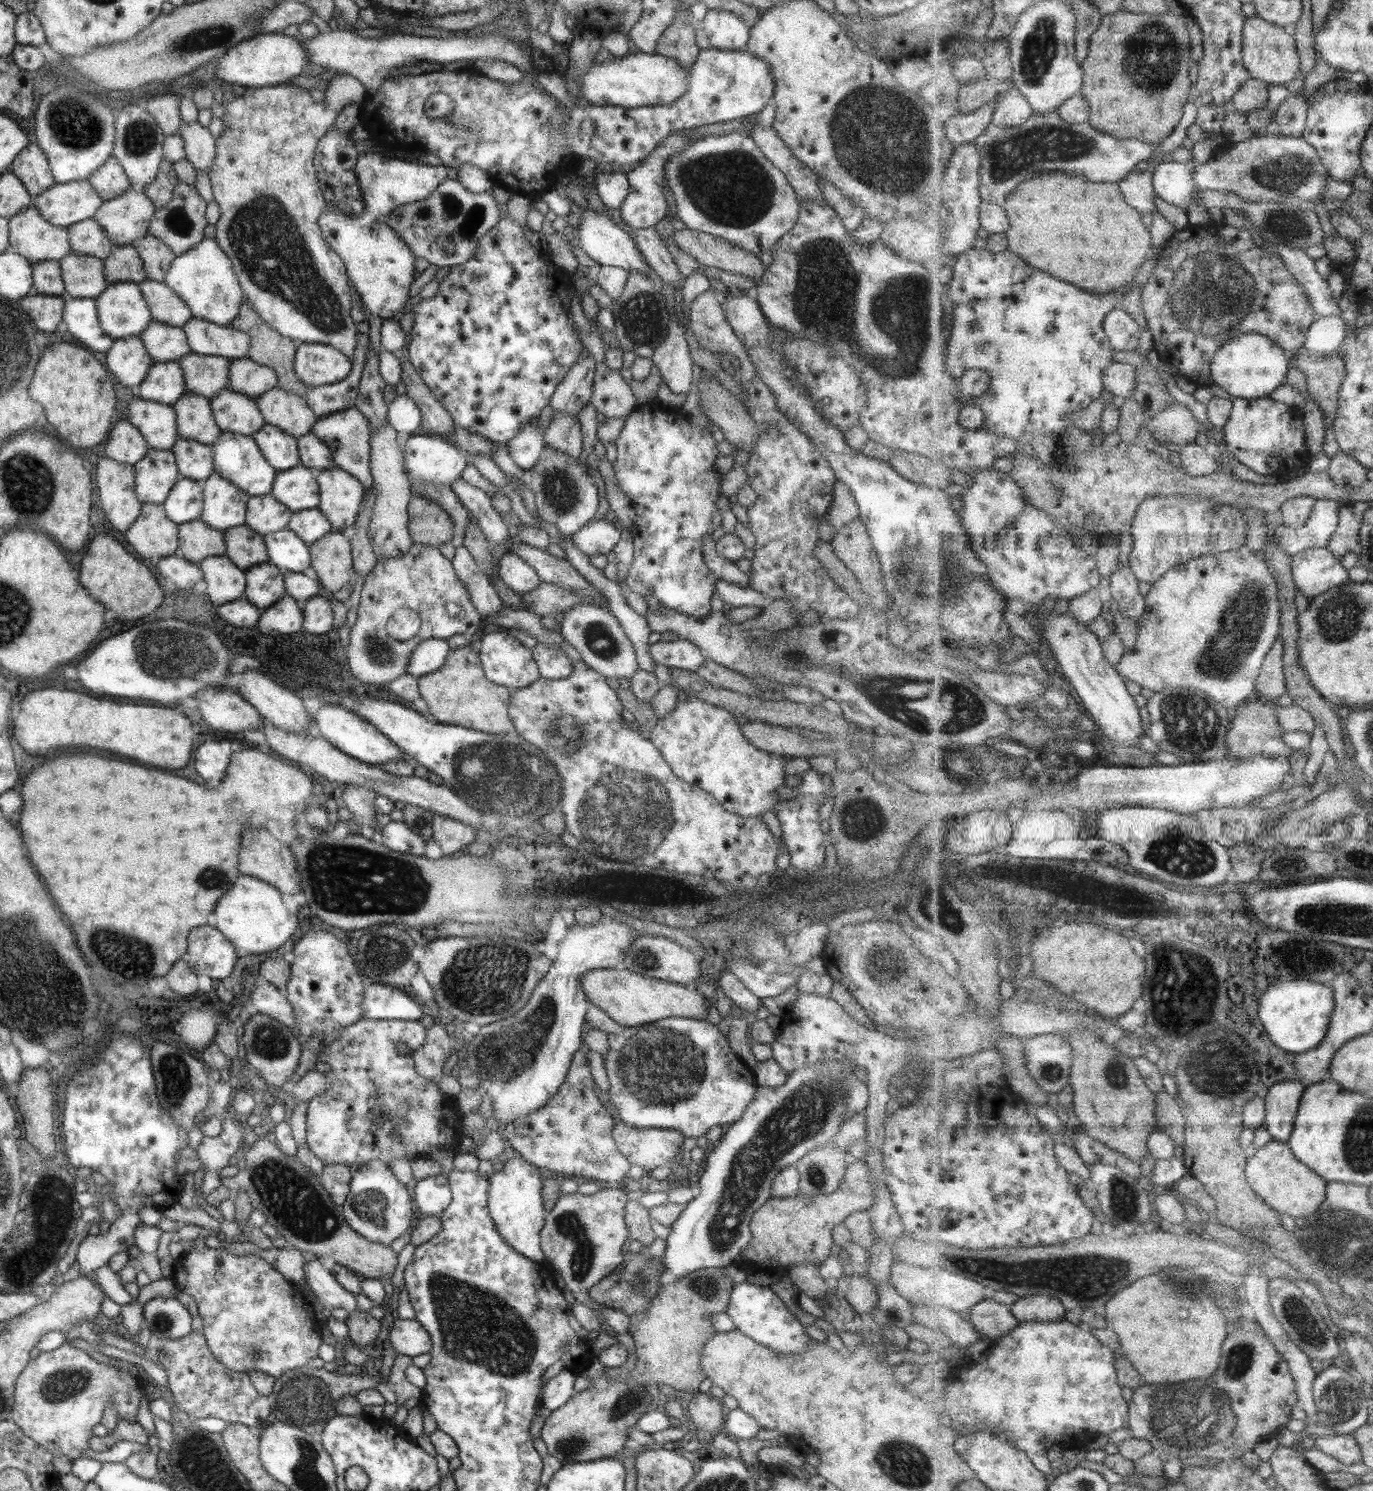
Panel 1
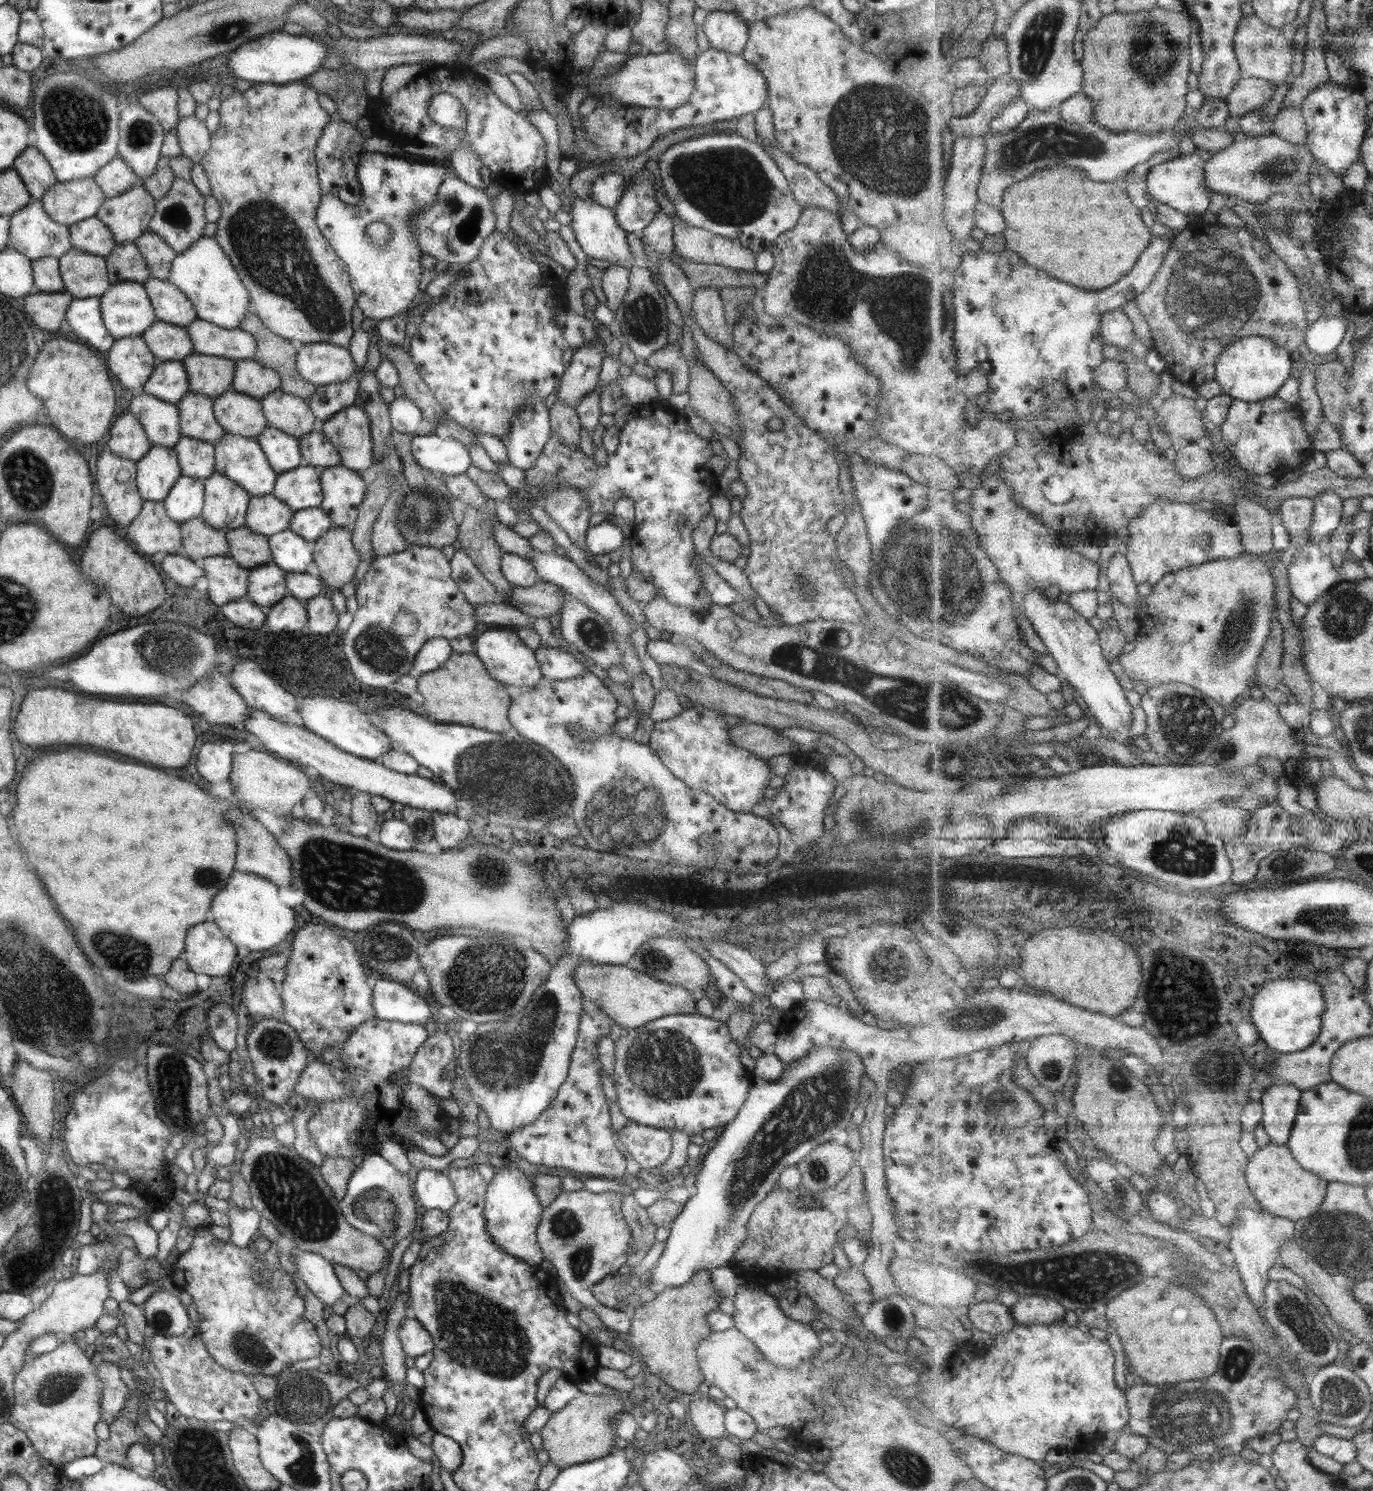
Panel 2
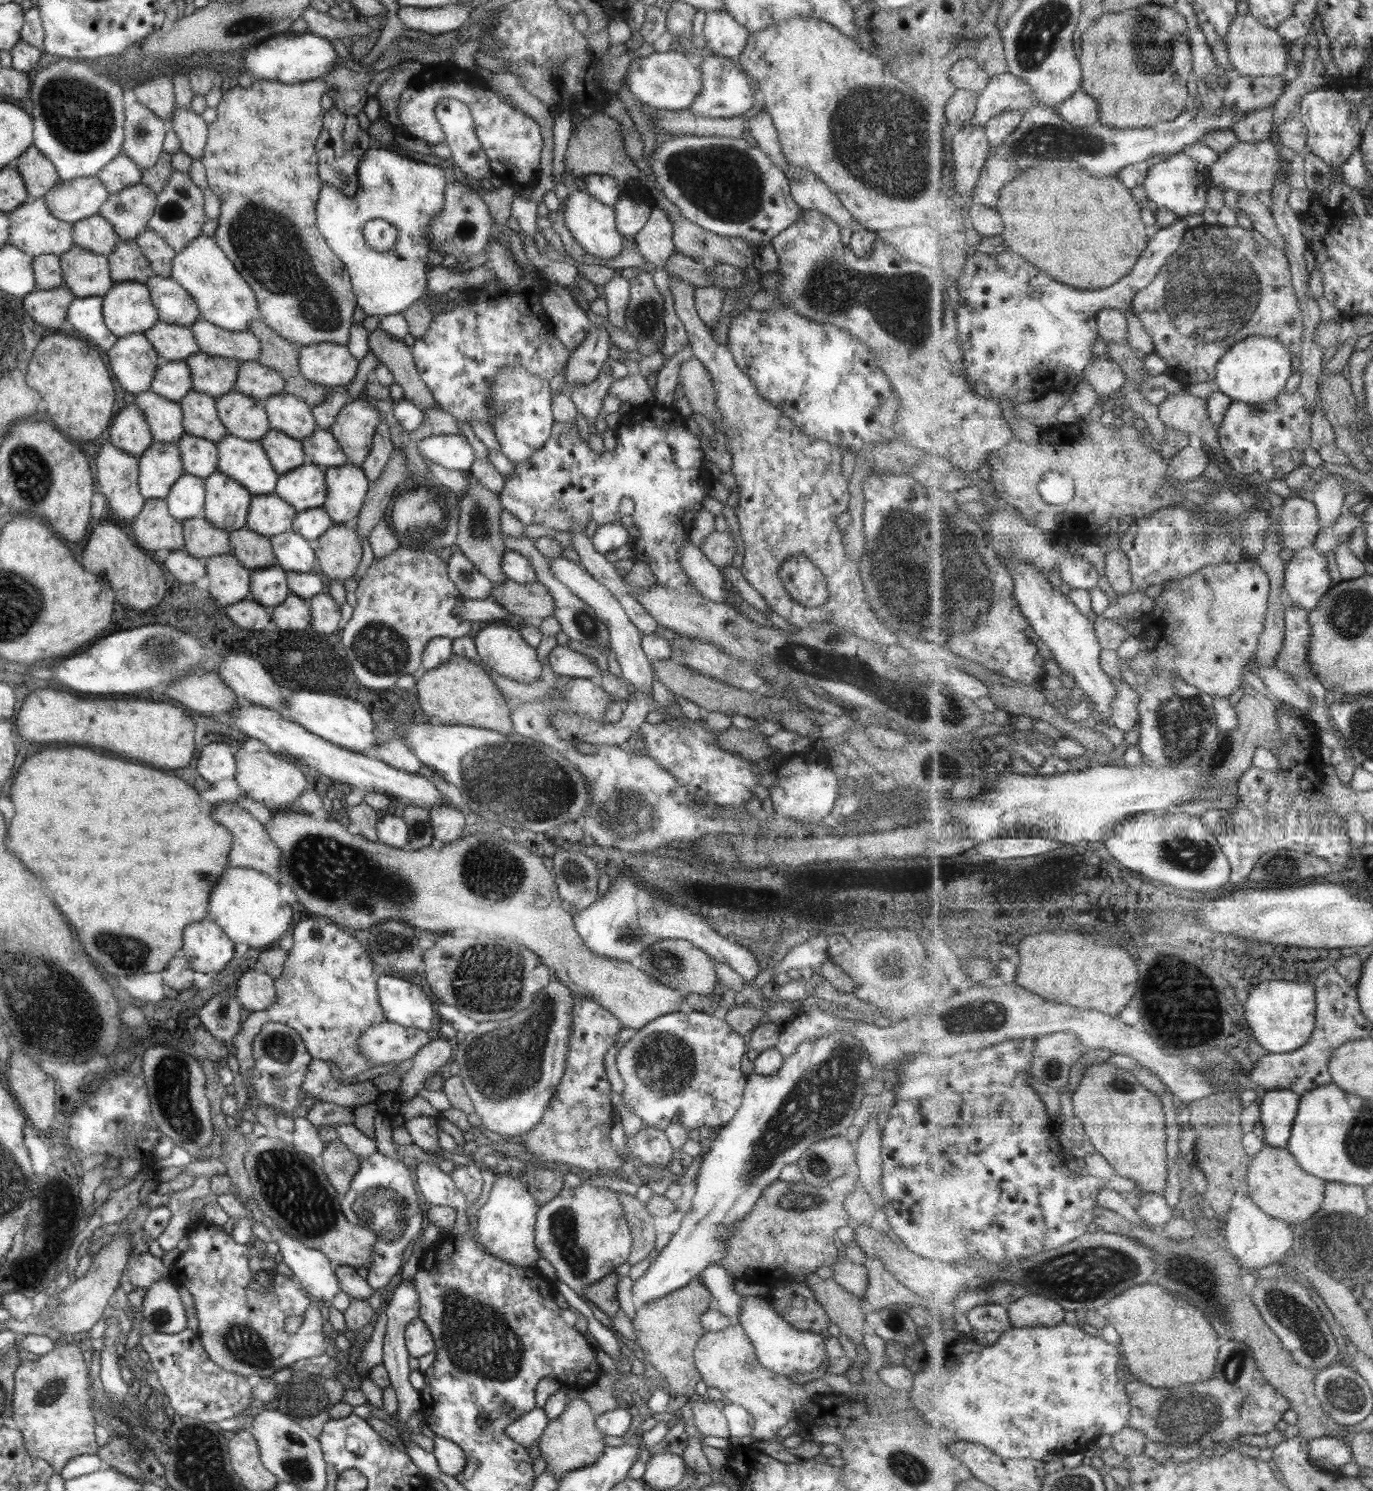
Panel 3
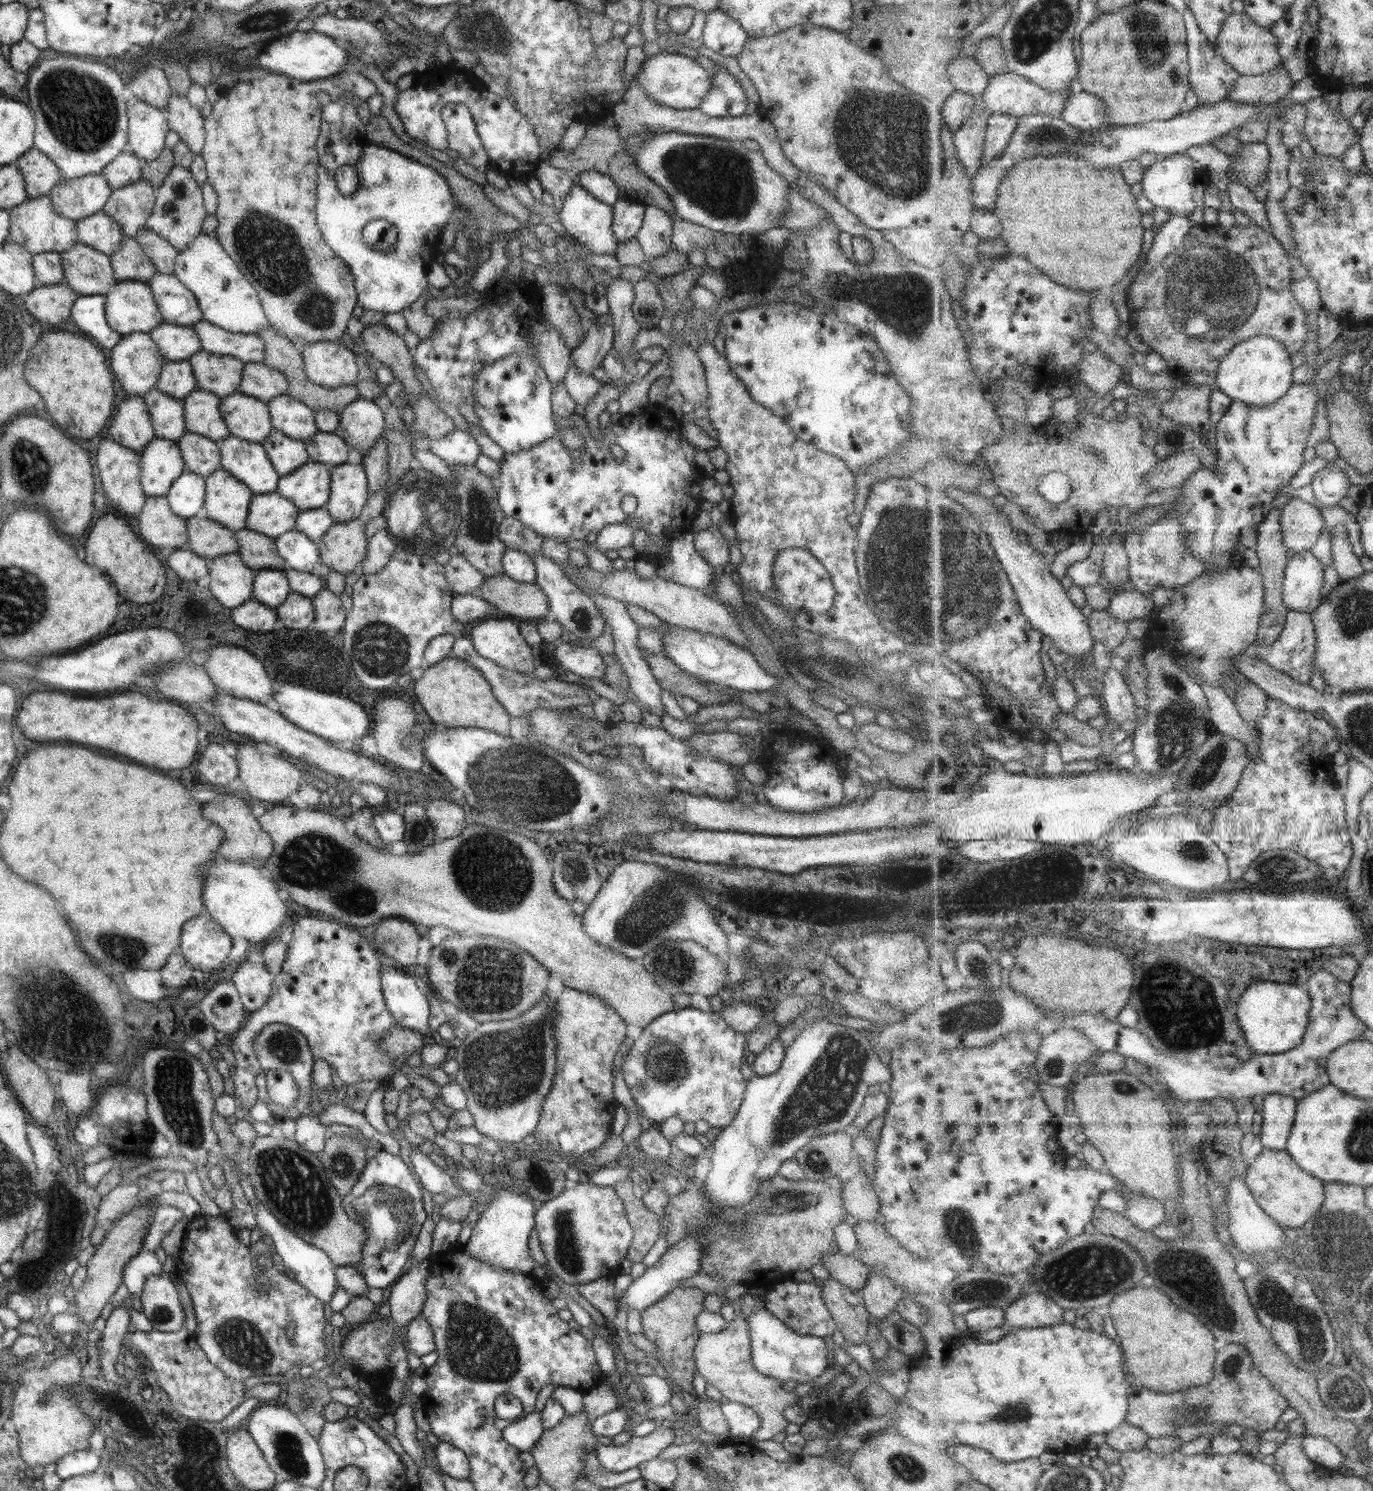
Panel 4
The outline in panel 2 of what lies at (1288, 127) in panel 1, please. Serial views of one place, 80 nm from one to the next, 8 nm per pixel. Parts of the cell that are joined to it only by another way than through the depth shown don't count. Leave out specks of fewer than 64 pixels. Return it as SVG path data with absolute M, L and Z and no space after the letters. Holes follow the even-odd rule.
M1283 106L1274 123L1274 133L1293 144L1304 144L1307 124L1300 106Z

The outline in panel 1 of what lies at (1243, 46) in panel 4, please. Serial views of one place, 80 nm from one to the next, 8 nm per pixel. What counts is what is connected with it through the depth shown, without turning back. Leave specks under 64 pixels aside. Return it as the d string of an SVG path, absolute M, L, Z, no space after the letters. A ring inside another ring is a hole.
M1259 16L1249 17L1244 26L1244 62L1252 78L1257 78L1270 85L1284 85L1298 77L1301 60L1297 54L1297 42L1293 35L1285 32L1283 26L1269 22Z

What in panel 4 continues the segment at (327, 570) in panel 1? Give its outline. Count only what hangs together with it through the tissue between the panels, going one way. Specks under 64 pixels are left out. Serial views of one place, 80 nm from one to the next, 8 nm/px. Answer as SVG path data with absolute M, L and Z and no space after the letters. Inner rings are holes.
M359 519L334 523L314 542L319 560L329 570L345 576L356 572L364 560L367 538L365 523Z

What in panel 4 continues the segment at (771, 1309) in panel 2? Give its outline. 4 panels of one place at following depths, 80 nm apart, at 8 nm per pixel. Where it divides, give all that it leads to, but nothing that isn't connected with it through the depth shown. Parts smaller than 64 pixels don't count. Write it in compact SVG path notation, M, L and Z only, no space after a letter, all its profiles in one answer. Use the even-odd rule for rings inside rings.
M765 1308L753 1312L746 1323L750 1340L751 1366L761 1376L774 1378L781 1383L795 1380L796 1384L803 1382L812 1384L817 1376L827 1371L827 1350L823 1338L793 1332Z

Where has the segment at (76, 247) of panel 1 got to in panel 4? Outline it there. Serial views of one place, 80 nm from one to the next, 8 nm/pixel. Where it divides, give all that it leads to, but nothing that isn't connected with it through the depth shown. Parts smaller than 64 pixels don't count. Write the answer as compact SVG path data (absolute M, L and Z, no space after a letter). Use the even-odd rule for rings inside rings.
M103 212L91 214L75 221L76 242L93 247L101 254L111 255L120 248L122 232L120 226Z

